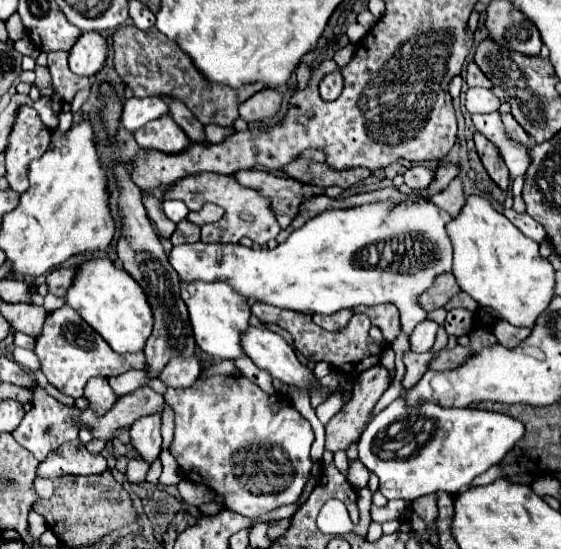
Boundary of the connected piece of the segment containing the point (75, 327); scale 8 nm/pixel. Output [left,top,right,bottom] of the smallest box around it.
[34,306,144,398]

